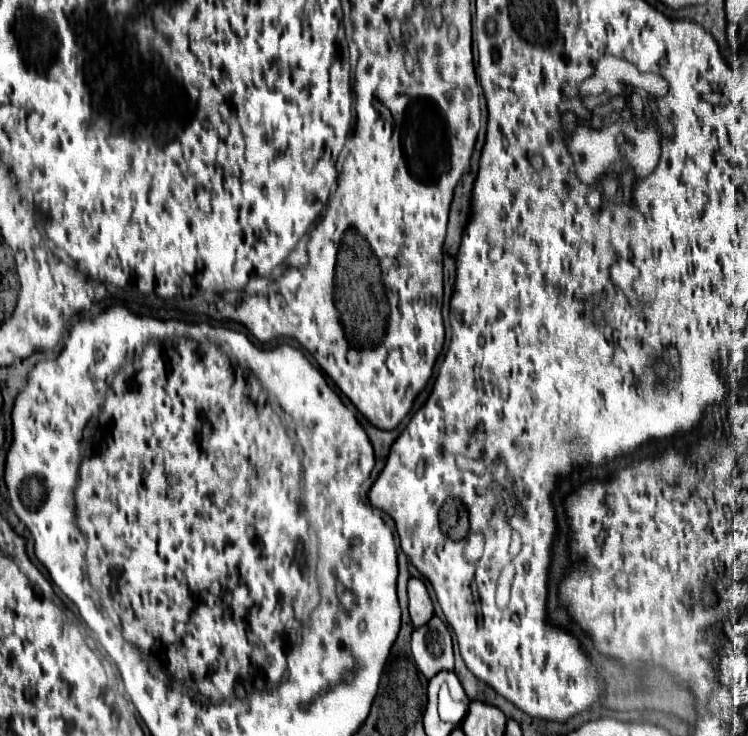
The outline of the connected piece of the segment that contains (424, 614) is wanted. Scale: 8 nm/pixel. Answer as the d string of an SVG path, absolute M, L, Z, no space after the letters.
M410 578L408 596L410 596L412 624L414 624L414 628L420 628L434 616L434 608L432 608L432 602L430 602L430 596L428 596L424 582L418 578Z

